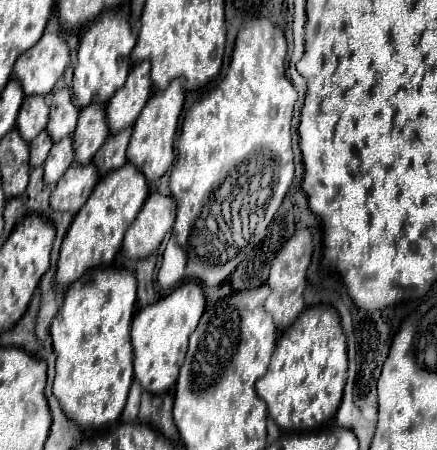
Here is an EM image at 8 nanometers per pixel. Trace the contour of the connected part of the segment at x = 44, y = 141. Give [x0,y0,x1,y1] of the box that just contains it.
[29,130,53,168]

